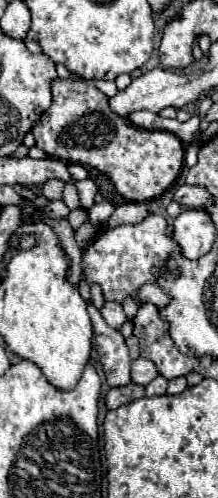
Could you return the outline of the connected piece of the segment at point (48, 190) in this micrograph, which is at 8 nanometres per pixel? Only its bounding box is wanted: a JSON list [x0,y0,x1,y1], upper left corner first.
[42,181,64,201]

